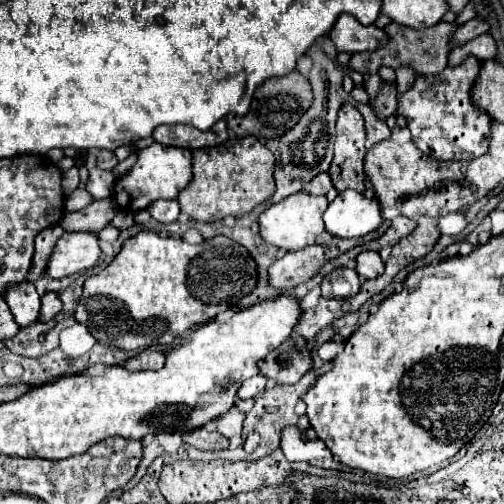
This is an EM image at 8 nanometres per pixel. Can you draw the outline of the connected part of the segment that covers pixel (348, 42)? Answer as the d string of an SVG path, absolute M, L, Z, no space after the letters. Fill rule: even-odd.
M342 14L338 16L336 24L330 30L330 38L338 52L366 52L366 50L378 50L386 46L388 36L376 26L364 26L354 16Z

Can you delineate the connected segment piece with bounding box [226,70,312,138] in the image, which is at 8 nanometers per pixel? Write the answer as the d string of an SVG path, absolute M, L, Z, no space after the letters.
M292 70L286 76L274 76L266 80L262 86L256 88L250 112L246 116L228 116L228 128L232 128L238 136L240 134L262 134L264 138L276 138L286 134L310 108L312 104L312 88L308 78L304 78L298 70Z

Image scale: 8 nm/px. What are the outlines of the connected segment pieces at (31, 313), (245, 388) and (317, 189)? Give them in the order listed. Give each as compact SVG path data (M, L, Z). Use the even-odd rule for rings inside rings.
M18 282L18 286L10 286L10 290L4 294L4 300L20 326L32 324L40 314L40 296L32 282Z
M256 374L254 378L242 382L242 386L238 388L238 396L240 396L240 398L252 398L254 394L262 392L264 386L266 386L266 378L264 378L262 374Z
M322 172L310 180L310 194L326 194L332 188L332 180L328 172Z

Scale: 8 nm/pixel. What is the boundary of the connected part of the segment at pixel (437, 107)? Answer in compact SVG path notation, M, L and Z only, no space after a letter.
M468 56L460 66L446 68L438 76L418 76L414 86L406 94L400 94L398 114L406 116L414 144L428 156L448 160L448 158L466 158L466 156L474 158L474 156L486 154L492 120L488 118L488 114L484 110L478 110L472 106L472 96L470 96L470 90L472 90L472 84L474 84L478 72L480 72L480 60L474 56Z

